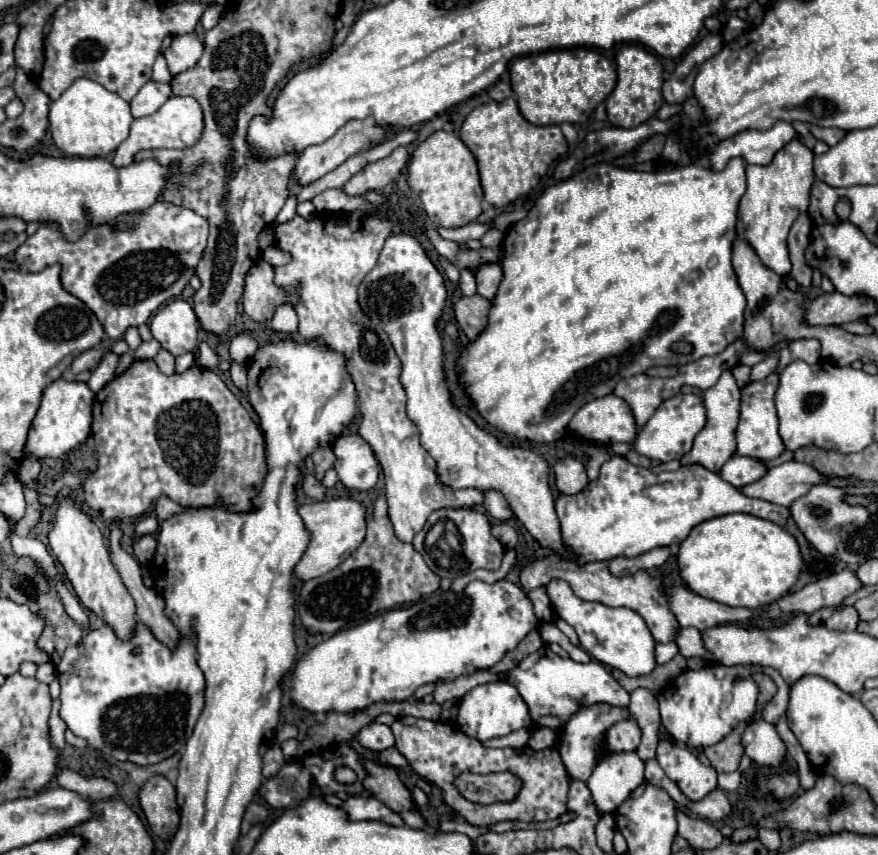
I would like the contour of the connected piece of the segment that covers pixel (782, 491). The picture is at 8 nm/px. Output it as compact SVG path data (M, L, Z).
M787 461L777 467L771 467L765 477L759 481L745 485L741 491L747 497L767 499L777 505L789 507L795 499L807 495L811 487L827 483L831 477L815 471L815 467L801 461Z

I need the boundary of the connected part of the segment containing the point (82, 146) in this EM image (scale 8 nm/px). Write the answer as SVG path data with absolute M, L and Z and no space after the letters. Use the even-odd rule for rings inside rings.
M77 79L57 101L49 107L49 129L55 145L69 157L107 157L111 155L121 141L129 137L129 127L133 123L133 115L129 111L129 103L123 101L113 91L107 91L101 83L91 79Z

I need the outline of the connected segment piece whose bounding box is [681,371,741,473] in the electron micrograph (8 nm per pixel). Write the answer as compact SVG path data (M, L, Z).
M725 371L713 387L703 391L703 401L707 407L707 425L695 437L691 451L687 455L683 455L681 465L699 463L699 465L707 467L709 471L715 471L715 473L721 471L721 467L727 463L727 459L733 457L733 453L737 449L735 427L739 423L739 399L741 399L741 389L737 387L731 371Z

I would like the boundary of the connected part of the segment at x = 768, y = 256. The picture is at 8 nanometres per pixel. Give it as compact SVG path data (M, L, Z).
M791 141L773 157L771 165L749 165L747 173L747 191L739 201L737 213L737 237L755 249L765 267L777 275L787 275L791 271L787 235L799 213L807 211L809 189L815 179L813 151L809 151L801 141Z

